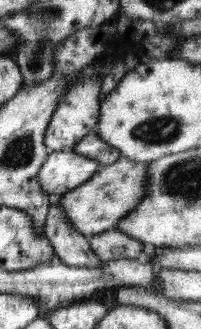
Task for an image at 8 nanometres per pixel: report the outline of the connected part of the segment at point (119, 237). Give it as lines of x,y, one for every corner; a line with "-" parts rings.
118,228
92,235
88,239
93,252
106,263
110,260
141,259
145,253
144,244

